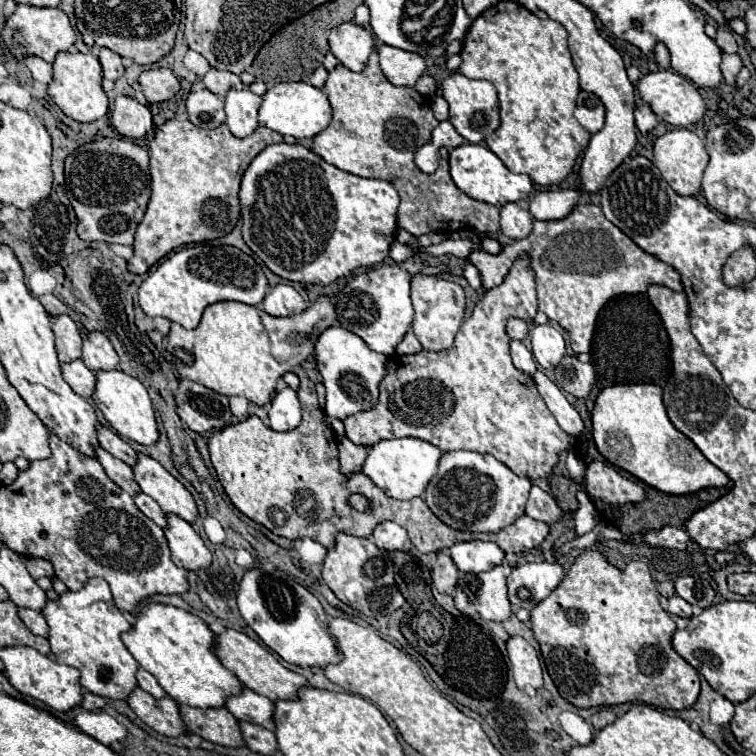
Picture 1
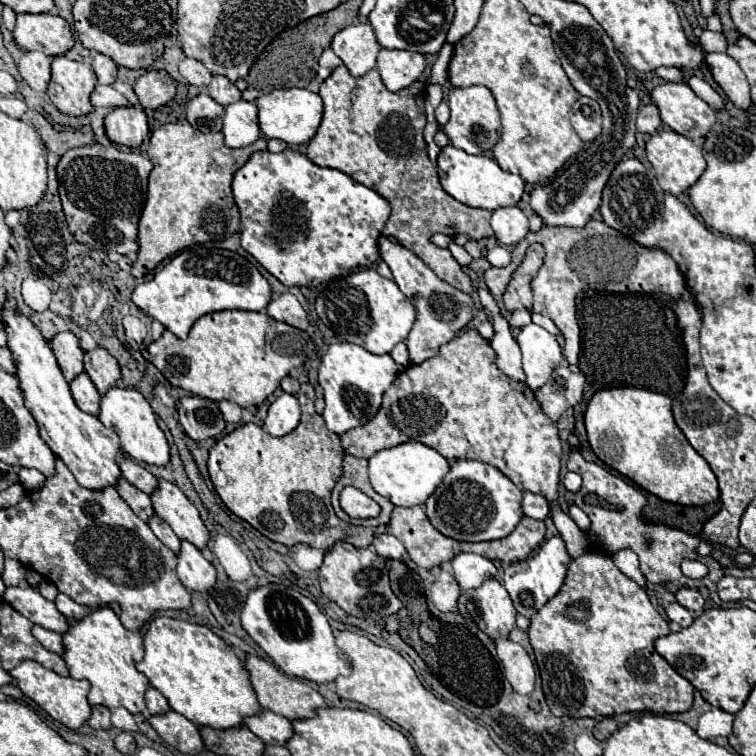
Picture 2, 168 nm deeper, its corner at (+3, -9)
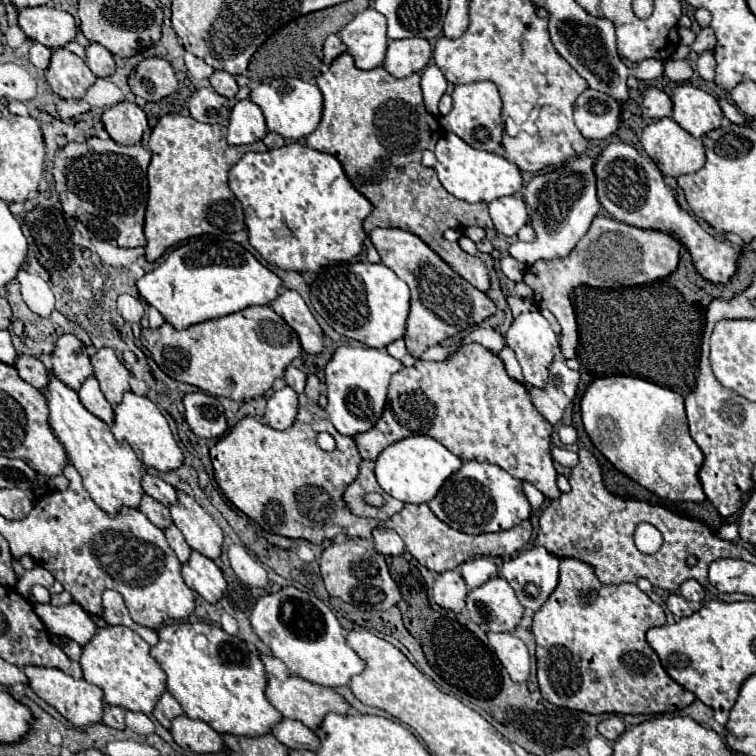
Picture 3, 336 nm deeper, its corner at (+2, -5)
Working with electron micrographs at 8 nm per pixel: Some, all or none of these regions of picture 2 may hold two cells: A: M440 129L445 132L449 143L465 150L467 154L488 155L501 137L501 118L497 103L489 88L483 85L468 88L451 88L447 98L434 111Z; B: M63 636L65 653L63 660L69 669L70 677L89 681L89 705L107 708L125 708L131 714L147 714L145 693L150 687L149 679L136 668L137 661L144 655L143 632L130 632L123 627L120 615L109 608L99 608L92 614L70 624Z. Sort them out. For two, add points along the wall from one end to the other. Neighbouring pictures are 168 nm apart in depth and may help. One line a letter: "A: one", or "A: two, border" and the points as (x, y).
A: two, border (447, 98), (449, 116), (441, 127)
B: one

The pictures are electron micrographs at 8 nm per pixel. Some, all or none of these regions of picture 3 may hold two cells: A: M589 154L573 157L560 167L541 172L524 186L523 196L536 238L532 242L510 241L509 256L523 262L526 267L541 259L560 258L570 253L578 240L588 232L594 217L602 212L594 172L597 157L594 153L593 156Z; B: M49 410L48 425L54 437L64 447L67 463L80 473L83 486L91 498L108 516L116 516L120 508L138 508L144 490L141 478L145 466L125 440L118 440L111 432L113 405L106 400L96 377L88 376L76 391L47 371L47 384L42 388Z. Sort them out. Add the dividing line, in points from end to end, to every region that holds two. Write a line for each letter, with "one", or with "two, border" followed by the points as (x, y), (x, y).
A: one
B: two, border (77, 391), (79, 401), (91, 413), (110, 425)

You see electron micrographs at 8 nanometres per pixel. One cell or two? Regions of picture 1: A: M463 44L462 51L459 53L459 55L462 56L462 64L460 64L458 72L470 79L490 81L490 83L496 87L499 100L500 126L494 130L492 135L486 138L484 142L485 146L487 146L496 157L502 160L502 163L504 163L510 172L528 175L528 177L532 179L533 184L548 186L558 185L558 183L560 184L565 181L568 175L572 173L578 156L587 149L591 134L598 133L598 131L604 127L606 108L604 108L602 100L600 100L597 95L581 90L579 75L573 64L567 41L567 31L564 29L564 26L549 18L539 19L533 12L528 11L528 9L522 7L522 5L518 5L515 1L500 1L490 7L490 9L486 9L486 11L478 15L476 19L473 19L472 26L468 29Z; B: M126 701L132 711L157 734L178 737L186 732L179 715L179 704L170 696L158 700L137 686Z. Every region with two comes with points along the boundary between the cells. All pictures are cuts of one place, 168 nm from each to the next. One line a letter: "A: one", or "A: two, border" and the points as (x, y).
A: two, border (581, 90), (576, 95), (573, 116), (590, 134)
B: one

